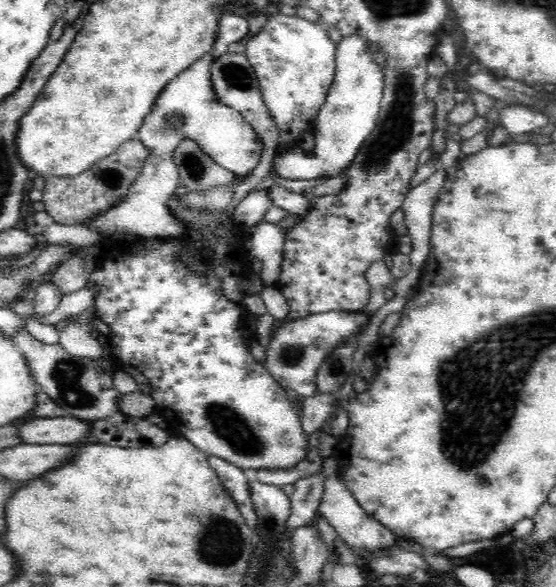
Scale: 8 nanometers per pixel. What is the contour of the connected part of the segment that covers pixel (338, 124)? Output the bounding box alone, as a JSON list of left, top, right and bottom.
[274,35,385,180]

